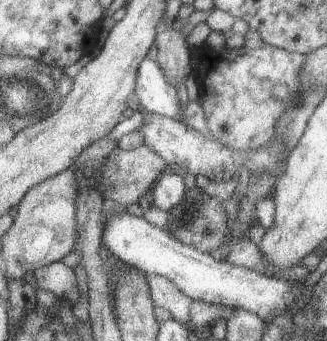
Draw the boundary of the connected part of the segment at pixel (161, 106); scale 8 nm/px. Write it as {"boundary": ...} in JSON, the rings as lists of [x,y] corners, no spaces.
{"boundary":[[[147,56],[138,65],[134,94],[139,98],[142,112],[145,115],[163,115],[179,119],[181,123],[186,124],[186,115],[181,116],[178,113],[180,102],[176,89],[166,83],[160,65]]]}

